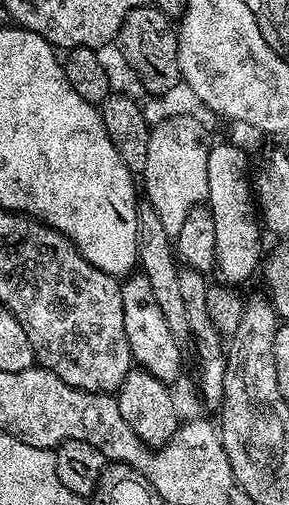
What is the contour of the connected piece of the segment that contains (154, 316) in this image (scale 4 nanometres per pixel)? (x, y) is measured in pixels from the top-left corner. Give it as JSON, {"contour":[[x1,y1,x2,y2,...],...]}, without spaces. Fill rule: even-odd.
{"contour":[[134,273,122,283,122,300,124,301,124,333,128,333,128,345,133,362,139,368,160,382,174,385,178,374,182,371,182,351,178,348,179,340,174,330,168,325,163,311,152,289,148,277,141,273]]}

